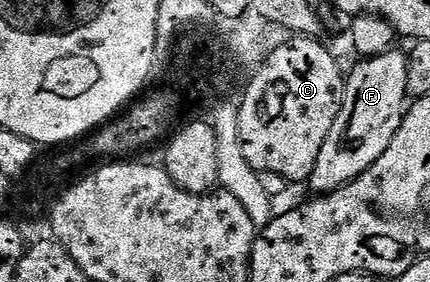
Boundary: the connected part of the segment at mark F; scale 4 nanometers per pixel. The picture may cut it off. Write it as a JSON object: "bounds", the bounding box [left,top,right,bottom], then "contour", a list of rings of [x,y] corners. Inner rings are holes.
{"bounds":[308,50,406,194],"contour":[[[391,50],[379,56],[359,59],[359,64],[351,72],[349,69],[340,114],[336,114],[336,122],[332,122],[328,142],[324,142],[320,158],[316,158],[316,166],[308,181],[311,193],[325,194],[343,188],[348,182],[360,178],[360,174],[364,174],[364,170],[372,167],[376,158],[388,150],[402,117],[406,115],[406,58],[405,51]]]}

